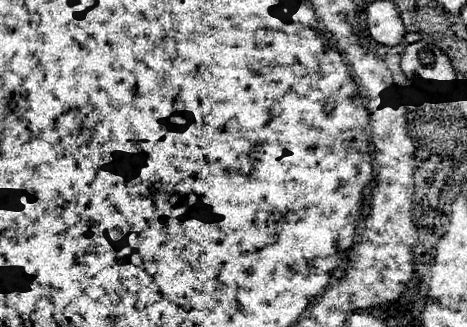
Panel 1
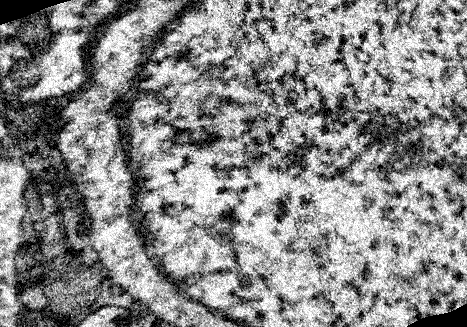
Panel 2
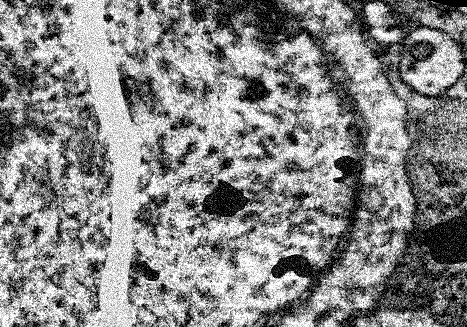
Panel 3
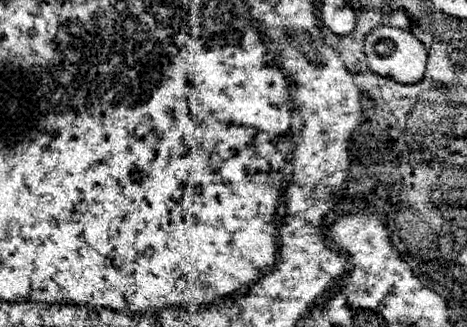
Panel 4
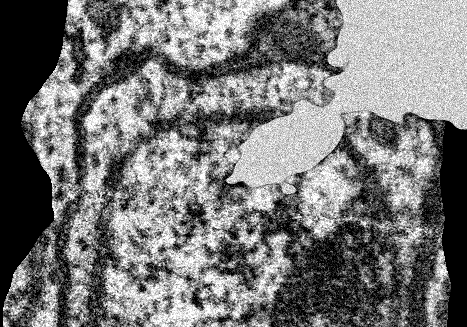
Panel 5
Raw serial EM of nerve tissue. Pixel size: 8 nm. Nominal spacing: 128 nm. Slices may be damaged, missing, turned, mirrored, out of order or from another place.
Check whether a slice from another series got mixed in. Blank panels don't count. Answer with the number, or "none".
none

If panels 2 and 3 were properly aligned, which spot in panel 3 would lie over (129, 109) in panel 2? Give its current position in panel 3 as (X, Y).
(338, 269)

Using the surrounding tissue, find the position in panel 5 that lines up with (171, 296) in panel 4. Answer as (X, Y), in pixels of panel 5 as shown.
(108, 211)

